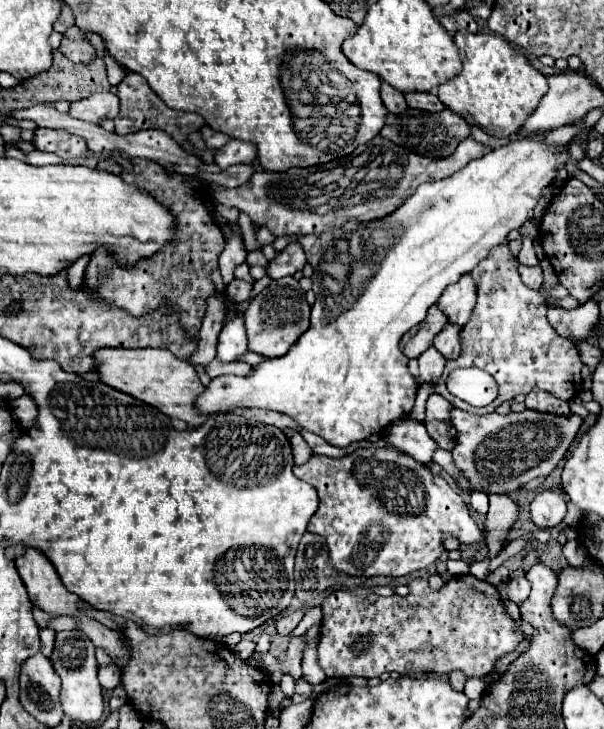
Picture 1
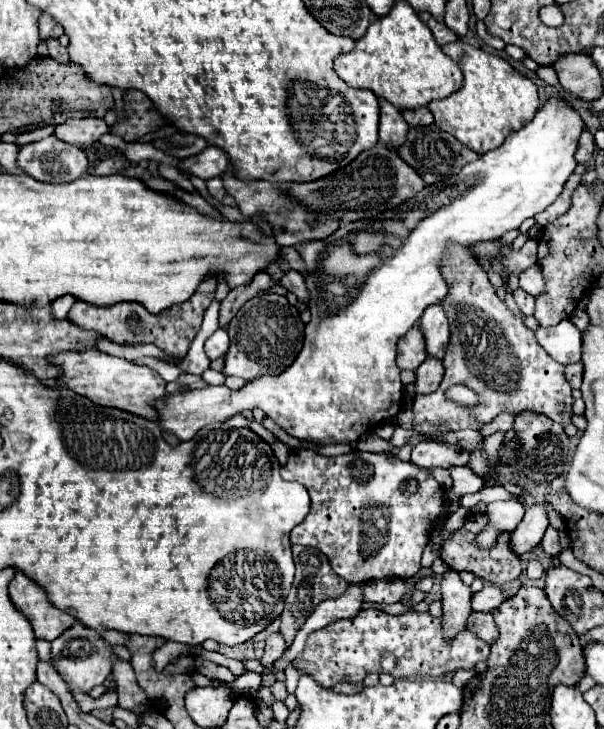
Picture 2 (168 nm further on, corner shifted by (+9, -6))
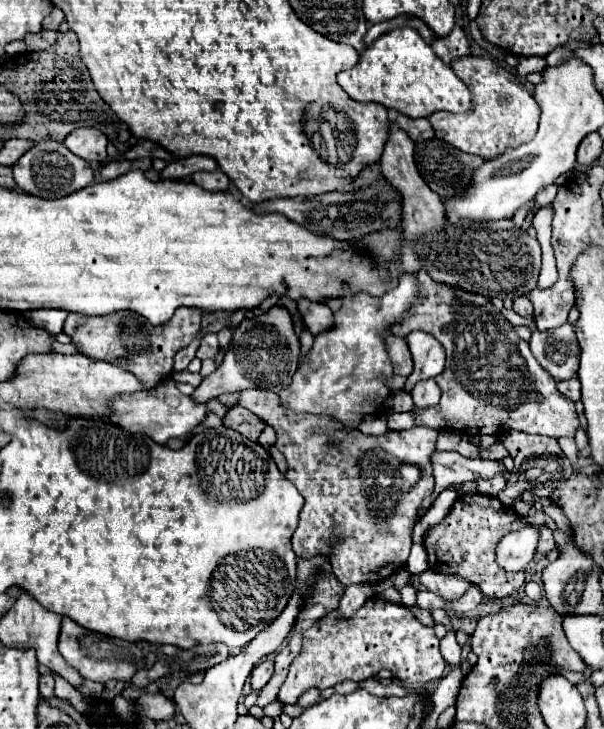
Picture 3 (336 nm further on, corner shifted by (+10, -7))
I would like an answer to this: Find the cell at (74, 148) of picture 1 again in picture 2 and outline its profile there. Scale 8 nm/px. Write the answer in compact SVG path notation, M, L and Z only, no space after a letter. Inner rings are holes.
M54 136L20 148L18 166L34 180L62 184L78 180L88 170L88 158L80 148L64 144Z

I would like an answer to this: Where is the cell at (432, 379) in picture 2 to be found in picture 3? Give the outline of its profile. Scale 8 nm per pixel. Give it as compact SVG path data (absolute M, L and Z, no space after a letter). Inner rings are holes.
M423 379L423 381L419 381L413 387L411 397L415 401L415 407L425 409L425 407L431 407L431 405L437 405L439 403L441 389L439 389L439 385L437 385L435 379Z

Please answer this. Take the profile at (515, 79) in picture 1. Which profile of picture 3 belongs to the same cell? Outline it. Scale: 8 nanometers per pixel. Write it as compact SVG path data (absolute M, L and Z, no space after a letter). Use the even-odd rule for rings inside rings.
M459 57L451 61L451 69L467 83L473 95L473 107L465 113L435 111L429 121L435 129L435 135L453 147L479 155L483 159L493 159L505 151L509 145L519 145L519 141L531 141L537 133L541 109L533 95L519 83L517 75L487 57Z

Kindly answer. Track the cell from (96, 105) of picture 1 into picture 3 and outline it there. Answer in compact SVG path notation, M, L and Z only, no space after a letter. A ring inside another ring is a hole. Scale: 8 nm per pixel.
M81 127L81 129L75 129L73 133L69 133L63 141L63 145L83 157L85 161L99 161L103 163L107 159L107 137L95 129L95 127Z

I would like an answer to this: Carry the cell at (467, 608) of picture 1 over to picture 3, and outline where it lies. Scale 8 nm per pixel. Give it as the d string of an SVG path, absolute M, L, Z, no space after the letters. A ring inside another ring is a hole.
M377 597L369 599L353 617L341 619L335 611L319 619L311 629L305 631L303 635L303 649L301 653L293 659L289 667L289 675L285 683L279 689L277 699L281 703L297 703L297 697L303 695L309 687L319 687L327 689L333 687L335 683L341 683L345 679L351 681L363 681L369 677L375 677L381 669L389 669L393 678L397 679L406 688L419 689L431 681L439 681L441 673L445 671L445 661L439 653L439 647L435 645L435 633L433 627L421 625L413 613L403 607L403 605L393 605L387 601L381 601Z

